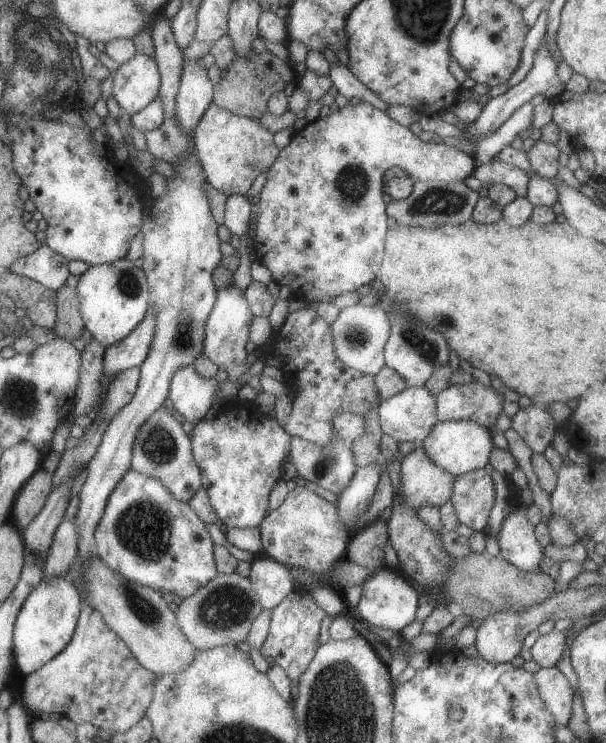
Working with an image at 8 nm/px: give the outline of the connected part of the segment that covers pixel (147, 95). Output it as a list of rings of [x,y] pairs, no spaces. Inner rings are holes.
[[[136,52],[112,74],[112,96],[129,115],[145,108],[158,95],[160,74],[153,56]]]

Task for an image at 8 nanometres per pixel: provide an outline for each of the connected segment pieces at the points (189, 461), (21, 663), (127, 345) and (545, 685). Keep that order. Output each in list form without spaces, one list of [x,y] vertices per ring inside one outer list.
[[[159,408],[141,424],[133,440],[130,468],[158,480],[177,500],[188,503],[202,487],[201,473],[191,454],[189,435],[169,413],[169,410]]]
[[[43,575],[41,582],[25,597],[13,625],[12,649],[19,677],[37,670],[69,644],[78,621],[80,604],[79,592],[69,578]]]
[[[153,306],[143,320],[125,336],[109,346],[104,347],[103,353],[103,390],[106,390],[111,378],[127,368],[139,366],[147,354],[149,344],[153,340],[153,328],[155,328],[155,312]]]
[[[552,666],[551,668],[540,668],[534,673],[535,686],[541,702],[549,714],[553,716],[557,726],[566,726],[572,711],[572,690],[565,676]]]

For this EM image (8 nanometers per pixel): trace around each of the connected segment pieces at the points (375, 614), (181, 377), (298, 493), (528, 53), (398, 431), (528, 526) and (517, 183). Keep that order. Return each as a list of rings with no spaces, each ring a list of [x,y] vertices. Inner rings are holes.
[[[384,566],[372,573],[363,584],[362,593],[357,603],[357,616],[369,626],[393,630],[398,634],[404,626],[415,620],[419,594],[412,584],[398,570]]]
[[[264,358],[255,360],[254,363],[247,368],[247,372],[237,380],[237,382],[231,382],[229,378],[226,378],[222,382],[218,383],[215,378],[201,378],[199,374],[196,374],[192,364],[189,366],[183,366],[179,368],[177,372],[173,372],[171,380],[169,382],[169,390],[167,399],[170,400],[171,408],[177,410],[183,420],[189,424],[197,424],[197,422],[205,418],[205,412],[211,407],[213,398],[217,396],[224,396],[224,400],[233,400],[236,398],[237,391],[251,378],[251,376],[260,375],[263,366],[266,364]]]
[[[307,485],[288,491],[281,505],[268,511],[259,524],[261,554],[272,557],[286,567],[323,574],[334,562],[346,558],[350,533],[339,522],[335,503],[317,496]]]
[[[546,2],[547,5],[543,7],[538,14],[536,22],[527,30],[525,34],[519,65],[517,66],[517,70],[513,71],[513,74],[509,76],[509,80],[506,82],[509,87],[517,85],[521,80],[523,80],[532,66],[533,55],[544,39],[543,36],[545,33],[547,18],[546,12],[549,3],[550,2]]]
[[[405,387],[401,392],[394,394],[387,400],[378,402],[377,416],[382,434],[386,434],[401,442],[407,440],[420,445],[422,440],[431,432],[433,425],[438,422],[435,412],[435,397],[423,387]]]
[[[515,504],[497,532],[498,556],[525,572],[539,572],[542,546],[534,535],[534,525],[527,520],[527,505]]]
[[[495,157],[493,160],[487,160],[485,164],[477,164],[472,176],[482,183],[504,184],[511,188],[516,196],[521,197],[526,194],[529,180],[529,176],[523,170],[519,170],[511,164],[505,164]]]

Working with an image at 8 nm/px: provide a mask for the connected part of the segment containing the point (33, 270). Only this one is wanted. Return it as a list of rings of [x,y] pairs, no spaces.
[[[44,242],[35,252],[15,260],[9,270],[17,276],[25,276],[39,284],[57,290],[70,274],[67,260],[53,252]]]

